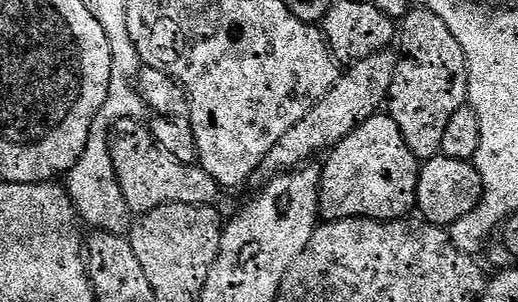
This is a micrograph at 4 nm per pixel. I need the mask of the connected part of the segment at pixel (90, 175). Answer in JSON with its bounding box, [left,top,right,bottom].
[67,115,131,234]

